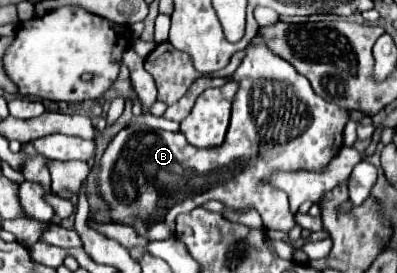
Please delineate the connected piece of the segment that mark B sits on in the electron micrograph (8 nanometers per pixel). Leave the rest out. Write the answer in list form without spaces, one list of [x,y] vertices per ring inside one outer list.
[[[263,45],[249,47],[237,71],[229,75],[229,81],[235,81],[239,89],[231,107],[229,131],[225,135],[225,141],[217,147],[199,149],[199,147],[193,147],[181,131],[177,133],[153,131],[147,127],[121,129],[113,137],[103,157],[99,159],[99,167],[95,173],[97,193],[109,205],[109,211],[139,211],[139,217],[133,215],[131,219],[111,213],[113,223],[131,225],[135,227],[139,237],[147,237],[149,241],[163,241],[175,235],[175,217],[181,211],[189,213],[191,209],[211,199],[217,199],[233,209],[243,209],[247,205],[253,205],[259,211],[267,229],[289,231],[295,225],[285,193],[273,187],[265,187],[261,179],[265,179],[269,171],[277,171],[277,169],[285,169],[285,171],[323,169],[335,155],[335,141],[337,141],[337,151],[343,147],[343,127],[349,121],[349,113],[325,101],[323,97],[319,97],[311,89],[307,79],[295,71],[293,65],[269,53],[269,49]]]

